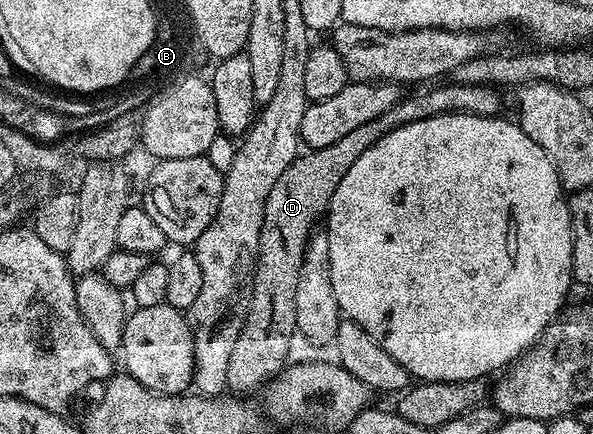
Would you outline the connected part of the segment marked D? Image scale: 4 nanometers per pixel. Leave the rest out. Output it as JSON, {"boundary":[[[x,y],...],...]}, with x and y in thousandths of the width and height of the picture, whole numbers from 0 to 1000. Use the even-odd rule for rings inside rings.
{"boundary":[[[755,189],[717,200],[722,203],[717,212],[702,212],[696,221],[683,219],[669,240],[658,244],[658,253],[590,300],[590,309],[570,318],[570,327],[562,327],[558,336],[508,348],[496,373],[476,392],[469,419],[462,419],[462,438],[455,438],[445,468],[442,539],[435,558],[423,677],[418,684],[417,730],[410,737],[408,760],[390,809],[388,832],[383,834],[386,901],[418,908],[411,903],[437,887],[440,892],[484,841],[492,783],[501,767],[497,671],[516,567],[530,541],[526,523],[551,500],[563,438],[570,438],[570,419],[583,410],[583,392],[590,392],[590,382],[610,364],[614,348],[624,346],[637,318],[651,318],[651,309],[678,290],[691,290],[691,281],[712,281],[745,263],[793,263],[806,272],[826,272],[848,260],[850,230],[836,214],[841,210],[831,196],[749,191]]]}

